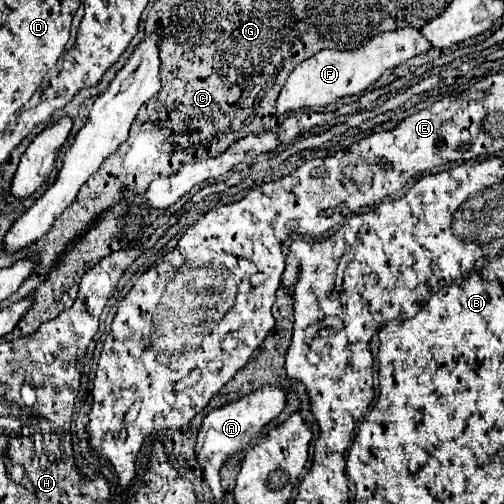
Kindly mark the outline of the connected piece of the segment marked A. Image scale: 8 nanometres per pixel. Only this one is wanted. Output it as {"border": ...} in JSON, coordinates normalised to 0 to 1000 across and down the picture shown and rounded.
{"border":[[[520,768],[520,772],[508,772],[504,780],[464,796],[464,800],[452,800],[437,812],[425,812],[417,815],[405,835],[401,835],[401,847],[393,855],[393,867],[389,867],[389,911],[405,935],[405,950],[413,954],[417,970],[421,970],[421,986],[429,994],[440,994],[440,966],[437,966],[437,931],[440,923],[452,915],[456,903],[488,891],[500,871],[508,871],[516,863],[516,855],[556,823],[556,815],[563,812],[563,800],[567,800],[567,784],[563,784],[563,772],[552,772],[552,768]]]}

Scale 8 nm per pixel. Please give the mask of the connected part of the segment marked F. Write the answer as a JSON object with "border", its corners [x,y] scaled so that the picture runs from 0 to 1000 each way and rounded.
{"border":[[[806,54],[786,58],[774,65],[758,65],[742,77],[734,77],[722,93],[706,101],[659,101],[639,97],[623,113],[595,125],[575,153],[567,157],[567,169],[560,173],[552,196],[548,196],[548,228],[563,228],[571,220],[603,216],[603,212],[647,212],[659,204],[671,204],[679,192],[710,188],[738,173],[754,157],[754,149],[770,137],[790,133],[794,125],[845,105],[853,97],[853,85],[833,69],[829,58]]]}

